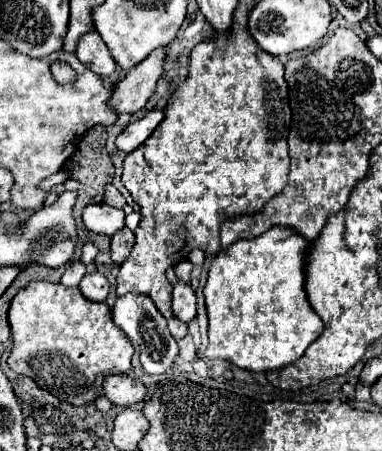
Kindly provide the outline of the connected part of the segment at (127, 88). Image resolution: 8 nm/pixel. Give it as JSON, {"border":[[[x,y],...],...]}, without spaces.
{"border":[[[166,46],[156,48],[148,58],[144,58],[138,66],[134,66],[122,82],[112,92],[110,106],[122,114],[136,114],[140,112],[150,96],[156,90],[156,84],[162,76],[162,64],[166,60]]]}

